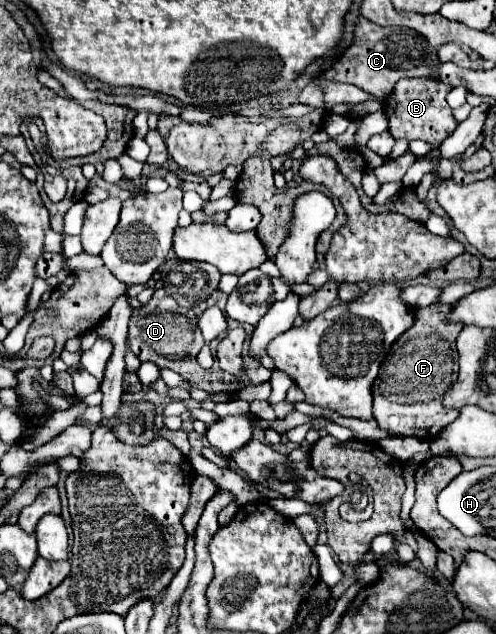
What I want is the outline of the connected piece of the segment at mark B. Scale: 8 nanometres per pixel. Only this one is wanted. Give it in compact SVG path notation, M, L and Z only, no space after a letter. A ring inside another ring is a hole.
M401 79L395 85L395 91L391 93L391 97L385 99L385 107L383 111L389 117L389 131L395 139L421 139L433 145L439 145L441 141L445 141L445 137L449 137L455 127L457 127L457 119L453 117L445 97L451 91L451 85L445 85L441 81L433 81L433 79Z

